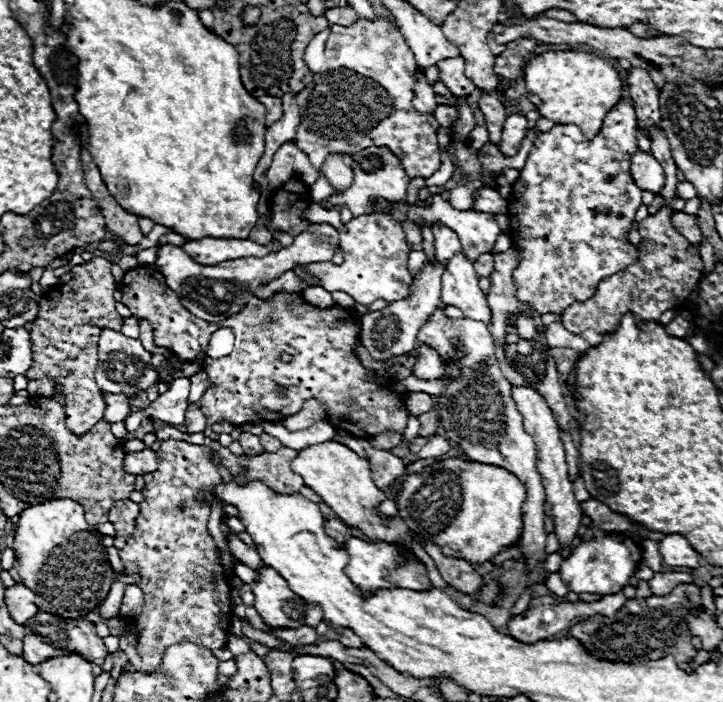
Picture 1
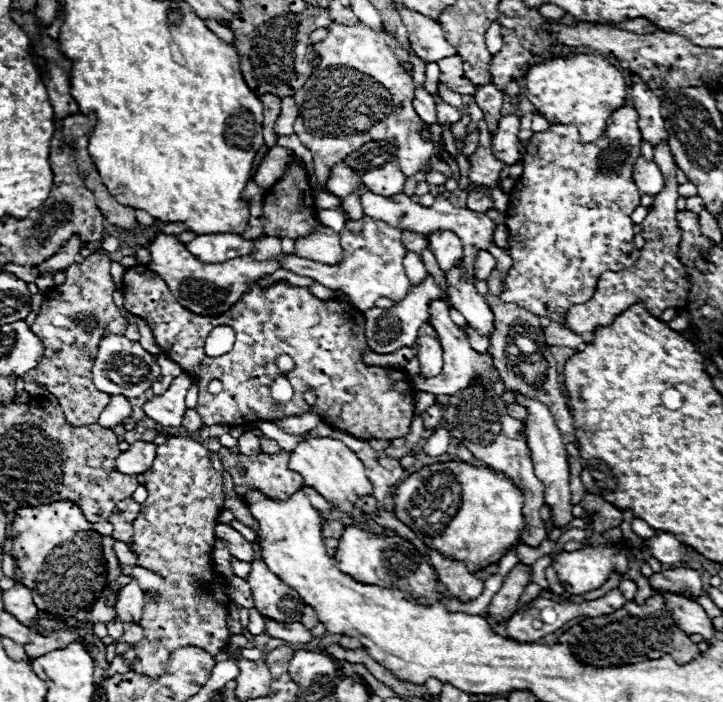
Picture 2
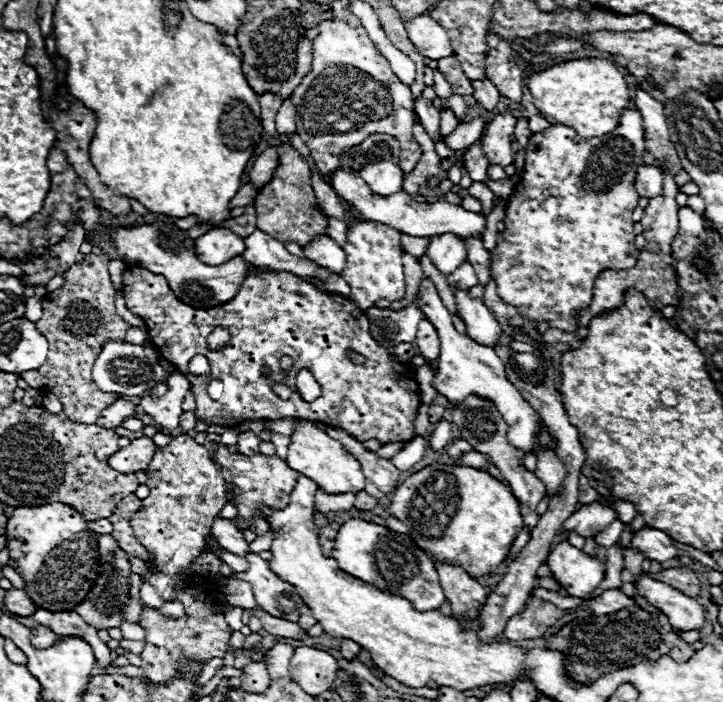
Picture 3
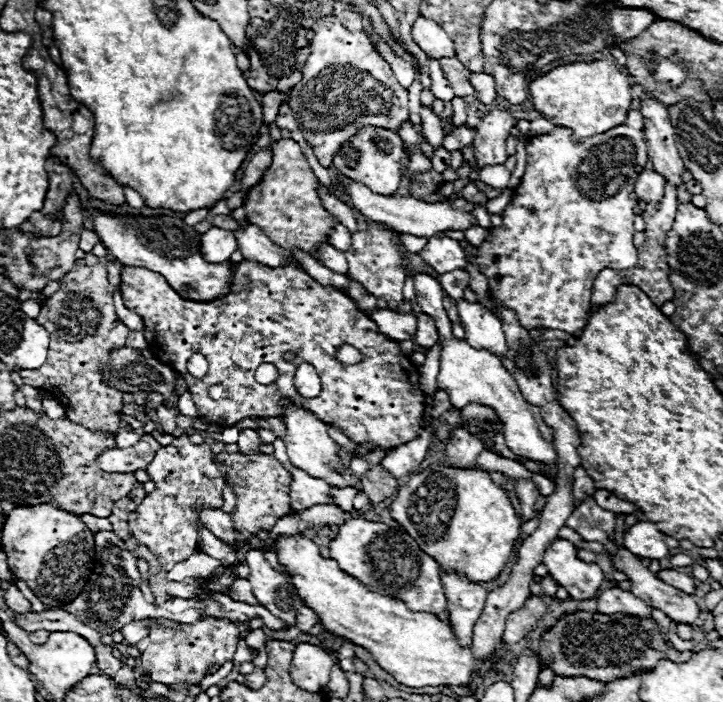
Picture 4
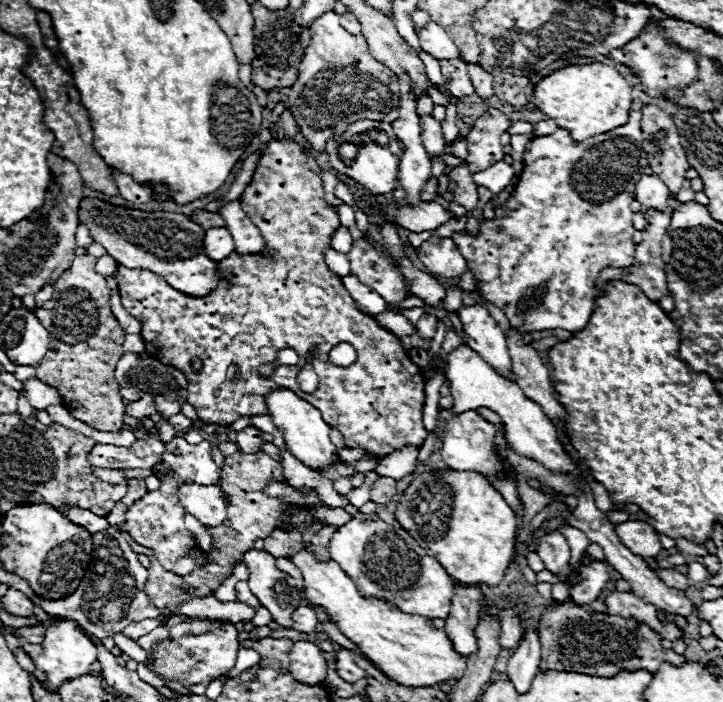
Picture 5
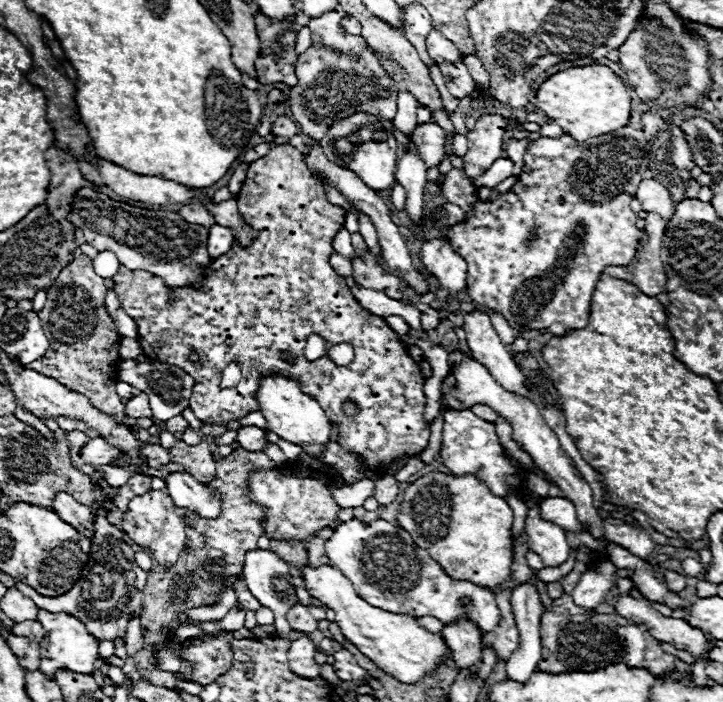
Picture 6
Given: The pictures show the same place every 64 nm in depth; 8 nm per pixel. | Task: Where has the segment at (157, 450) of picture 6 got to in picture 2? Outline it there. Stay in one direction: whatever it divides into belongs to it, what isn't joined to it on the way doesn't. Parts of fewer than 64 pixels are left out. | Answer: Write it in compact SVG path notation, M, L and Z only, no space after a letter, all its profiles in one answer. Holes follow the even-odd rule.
M136 440L130 444L128 450L120 454L120 458L116 458L116 470L132 476L144 474L146 470L152 468L154 458L156 458L156 446L152 442Z

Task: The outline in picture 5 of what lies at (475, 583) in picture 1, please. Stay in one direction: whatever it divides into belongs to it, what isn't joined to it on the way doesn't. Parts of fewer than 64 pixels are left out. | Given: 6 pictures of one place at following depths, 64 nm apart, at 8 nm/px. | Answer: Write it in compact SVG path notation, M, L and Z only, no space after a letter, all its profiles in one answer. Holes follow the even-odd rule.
M460 586L452 598L452 614L448 616L444 626L454 650L466 660L478 650L474 630L478 624L480 596L482 592L478 586Z

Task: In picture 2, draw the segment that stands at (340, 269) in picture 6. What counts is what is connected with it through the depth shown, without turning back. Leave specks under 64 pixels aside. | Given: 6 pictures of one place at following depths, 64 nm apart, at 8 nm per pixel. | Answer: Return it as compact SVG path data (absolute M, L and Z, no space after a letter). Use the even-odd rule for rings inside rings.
M320 226L308 238L296 240L294 254L300 256L300 258L306 258L306 260L314 260L314 262L324 262L328 266L336 266L336 264L342 262L340 238L328 226Z

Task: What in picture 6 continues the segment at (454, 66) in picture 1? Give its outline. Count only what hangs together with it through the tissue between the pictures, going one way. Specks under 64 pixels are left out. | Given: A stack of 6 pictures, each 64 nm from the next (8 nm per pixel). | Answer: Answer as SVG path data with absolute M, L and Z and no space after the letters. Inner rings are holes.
M444 62L444 64L440 64L440 72L446 80L446 86L448 86L450 94L454 94L456 98L468 96L476 86L468 68L462 62L454 62L454 64Z

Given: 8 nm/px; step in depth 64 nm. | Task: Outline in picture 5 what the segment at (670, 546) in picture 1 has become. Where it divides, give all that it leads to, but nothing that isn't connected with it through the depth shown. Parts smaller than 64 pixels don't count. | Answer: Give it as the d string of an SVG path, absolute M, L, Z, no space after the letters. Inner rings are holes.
M622 522L612 524L618 540L632 550L632 554L638 554L642 558L656 558L662 550L662 544L658 540L658 532L646 524L646 522Z

